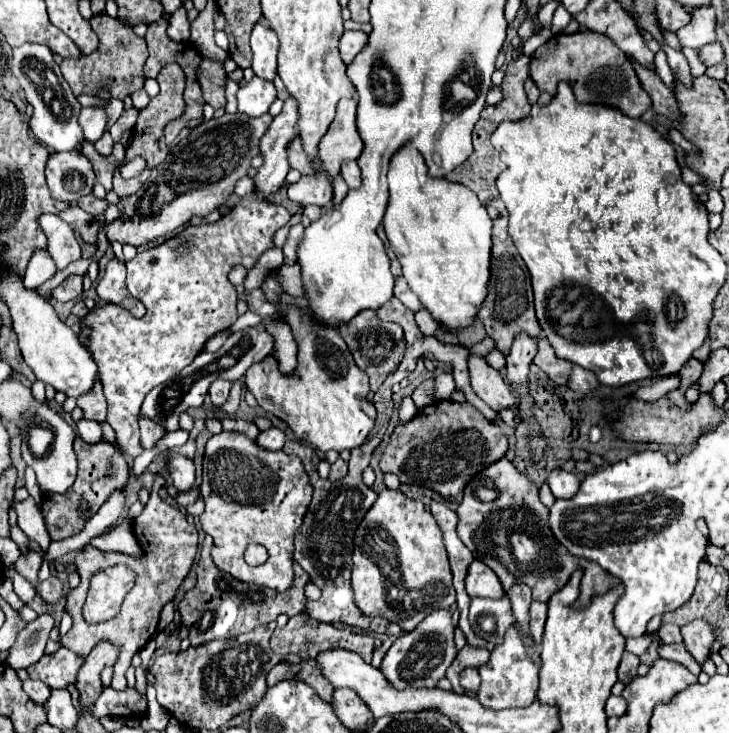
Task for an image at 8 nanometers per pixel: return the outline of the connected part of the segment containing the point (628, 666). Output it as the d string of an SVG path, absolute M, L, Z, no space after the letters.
M624 652L622 662L618 666L618 680L624 684L632 682L632 678L638 676L638 666L640 666L640 658L630 654L630 652Z

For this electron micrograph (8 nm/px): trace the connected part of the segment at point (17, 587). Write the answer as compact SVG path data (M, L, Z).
M6 568L4 574L6 574L6 578L12 580L14 592L18 594L18 598L20 598L22 602L30 602L30 582L24 580L20 574L16 574L12 568Z

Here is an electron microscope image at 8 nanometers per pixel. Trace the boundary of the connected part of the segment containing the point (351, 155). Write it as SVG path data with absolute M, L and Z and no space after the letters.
M340 100L334 122L318 144L318 156L326 172L336 178L346 160L358 160L362 154L362 140L356 130L356 100Z

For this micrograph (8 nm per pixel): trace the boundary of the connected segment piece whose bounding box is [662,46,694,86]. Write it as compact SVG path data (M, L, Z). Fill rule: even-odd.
M662 46L662 50L666 52L668 64L670 64L672 72L676 74L678 82L680 82L682 86L692 86L692 80L694 80L694 78L692 78L692 74L690 74L690 66L688 66L684 54L680 54L680 52L676 52L676 50L668 48L668 46Z

